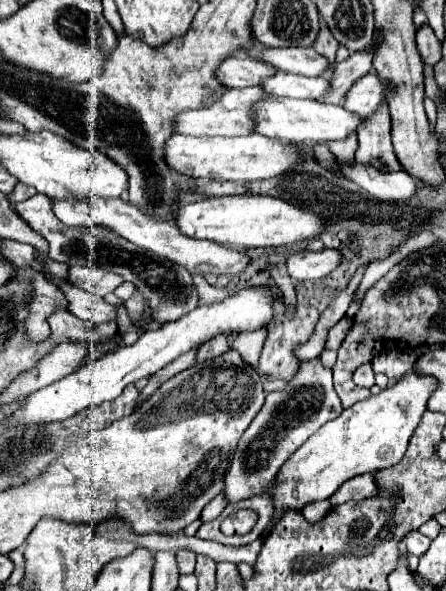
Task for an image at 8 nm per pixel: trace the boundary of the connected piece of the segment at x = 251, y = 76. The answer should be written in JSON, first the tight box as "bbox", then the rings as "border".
{"bbox":[215,54,277,88],"border":[[[245,54],[241,56],[229,56],[225,58],[217,70],[215,78],[225,88],[245,88],[245,86],[257,86],[267,76],[275,74],[277,70],[265,62],[257,62],[255,58],[249,58]]]}

